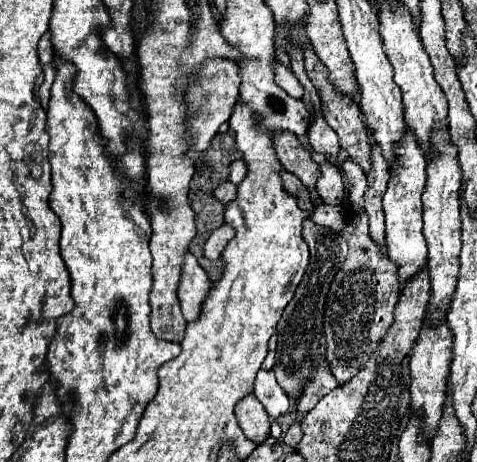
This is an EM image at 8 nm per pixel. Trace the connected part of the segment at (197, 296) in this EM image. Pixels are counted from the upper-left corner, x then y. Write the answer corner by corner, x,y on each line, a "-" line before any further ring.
191,252
183,254
183,266
181,266
181,278
177,286
177,298
183,310
185,320
197,320
201,304
209,292
209,276
199,266
197,258

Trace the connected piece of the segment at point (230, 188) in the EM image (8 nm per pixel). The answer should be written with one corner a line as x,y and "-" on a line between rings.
233,182
219,184
219,186
217,186
217,190
215,190
215,196
217,196
217,200
219,200
219,202
223,202
223,204
231,202
231,200
235,198
235,194
237,194
237,186
235,186

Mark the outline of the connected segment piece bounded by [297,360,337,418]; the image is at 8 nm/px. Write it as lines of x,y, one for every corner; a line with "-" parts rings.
323,360
323,362
319,364
319,368
315,370
313,382
303,390
301,398
297,400
297,410
299,410
301,418
303,418
325,394
329,394
333,388
337,388
337,380
333,378
333,374
329,372
327,362

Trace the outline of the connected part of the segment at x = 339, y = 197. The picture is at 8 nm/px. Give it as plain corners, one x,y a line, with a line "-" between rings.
323,164
321,166
321,178
317,182
317,192
327,204
341,204
343,202
343,180
341,172
333,164

